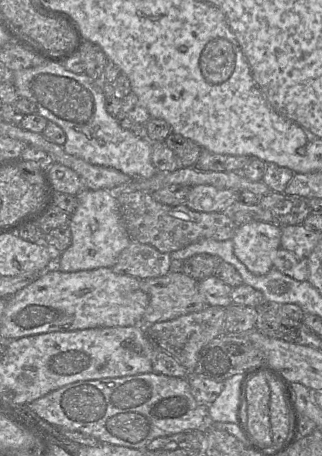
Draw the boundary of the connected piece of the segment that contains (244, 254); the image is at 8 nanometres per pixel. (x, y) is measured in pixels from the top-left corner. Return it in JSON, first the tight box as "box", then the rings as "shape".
{"box":[232,221,281,275],"shape":[[[264,221],[237,227],[232,238],[234,254],[251,273],[265,275],[273,268],[274,255],[281,248],[281,228]]]}

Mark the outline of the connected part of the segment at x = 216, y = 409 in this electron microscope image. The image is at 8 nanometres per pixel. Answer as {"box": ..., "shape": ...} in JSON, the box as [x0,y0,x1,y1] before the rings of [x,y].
{"box":[208,374,242,423],"shape":[[[235,374],[223,382],[223,390],[208,407],[209,416],[214,422],[235,423],[241,379],[242,374]]]}

